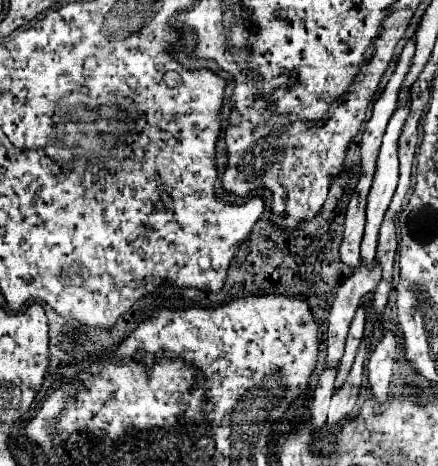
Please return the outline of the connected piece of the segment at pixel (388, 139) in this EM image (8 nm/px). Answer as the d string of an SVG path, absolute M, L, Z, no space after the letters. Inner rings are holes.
M407 96L405 104L401 104L395 114L391 116L389 124L387 124L387 132L383 136L383 144L381 144L381 150L379 150L379 158L377 158L377 172L375 172L375 178L373 178L373 186L371 186L371 192L367 196L367 222L365 222L365 234L363 234L363 242L361 242L361 258L365 264L371 264L373 258L375 258L375 250L377 250L377 236L379 236L379 224L383 220L383 214L385 210L389 208L389 202L393 198L393 192L397 188L397 176L399 176L399 158L397 158L397 140L401 136L401 130L403 130L403 124L409 116L409 110L411 110L411 96Z

